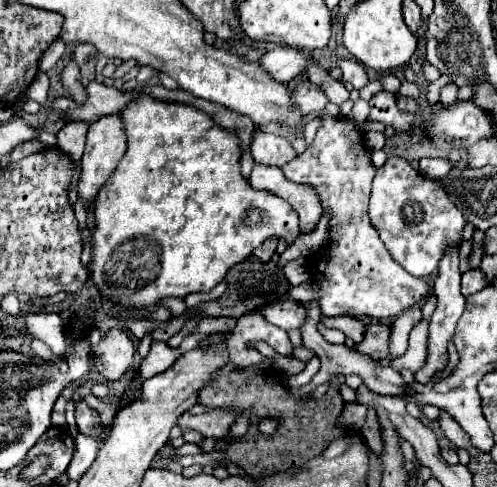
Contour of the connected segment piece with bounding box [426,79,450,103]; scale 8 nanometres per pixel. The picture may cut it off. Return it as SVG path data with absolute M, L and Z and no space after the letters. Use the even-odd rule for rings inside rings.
M436 79L436 81L432 81L428 85L428 89L426 89L426 101L428 103L436 103L438 101L438 95L440 95L440 89L444 85L448 85L448 83L450 83L450 79Z

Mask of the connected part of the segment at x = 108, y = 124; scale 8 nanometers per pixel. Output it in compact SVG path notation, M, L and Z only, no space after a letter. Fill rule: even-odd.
M120 115L100 117L96 123L90 125L86 149L84 149L84 155L82 155L82 177L80 177L80 183L78 183L78 197L86 205L90 205L94 201L98 189L104 185L104 181L116 169L124 151L126 151L126 133L124 133L124 121L122 121Z

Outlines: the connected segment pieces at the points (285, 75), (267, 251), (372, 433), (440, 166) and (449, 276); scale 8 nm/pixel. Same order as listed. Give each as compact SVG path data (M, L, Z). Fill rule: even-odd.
M272 49L266 55L262 55L258 63L274 81L284 85L302 75L306 67L306 59L296 49Z
M268 237L268 239L266 239L266 241L264 241L256 251L254 251L254 257L258 257L258 259L260 259L260 261L264 261L264 263L266 263L266 261L270 261L270 257L272 257L272 255L274 255L274 251L276 251L276 243L278 243L278 239L276 239L276 237L274 237L274 239L272 239L272 237Z
M373 407L367 408L366 421L361 429L361 433L368 442L369 447L377 455L381 455L383 444L376 411Z
M420 159L420 173L426 175L428 179L434 177L444 177L452 169L452 163L446 159Z
M450 245L446 251L444 251L444 257L440 261L440 267L438 267L438 277L434 279L434 293L438 297L438 305L436 305L436 311L430 319L430 333L428 333L428 361L426 365L414 375L414 381L420 381L420 383L428 383L430 377L444 369L446 363L448 363L448 353L446 353L446 347L448 347L448 341L452 339L454 335L454 329L456 329L456 323L464 311L464 297L460 293L460 271L458 271L458 265L460 265L460 245Z

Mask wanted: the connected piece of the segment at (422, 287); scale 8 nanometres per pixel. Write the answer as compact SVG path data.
M320 115L320 129L314 141L302 153L284 165L286 179L314 187L322 203L324 213L330 213L328 235L330 243L306 257L306 265L320 285L320 307L324 317L372 317L376 321L386 321L398 317L404 309L412 305L422 305L428 295L428 283L424 279L406 273L386 251L378 237L378 231L368 219L368 197L372 177L376 173L370 153L364 147L364 137L360 127L354 127L346 117Z

